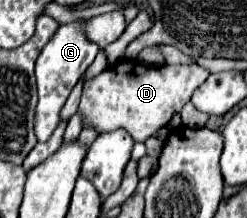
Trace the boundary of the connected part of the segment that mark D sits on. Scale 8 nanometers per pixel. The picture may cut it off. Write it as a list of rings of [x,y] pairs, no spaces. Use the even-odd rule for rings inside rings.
[[[122,59],[118,65],[104,69],[84,83],[78,107],[82,127],[92,127],[98,133],[124,127],[134,141],[146,141],[190,101],[192,91],[202,85],[208,75],[210,71],[200,65],[148,67],[136,59]]]

